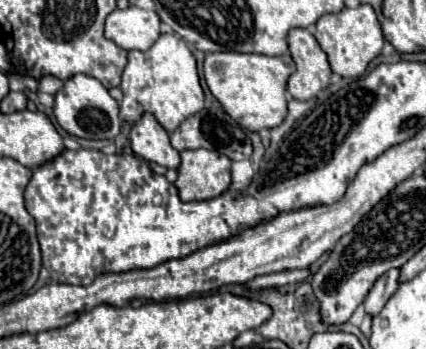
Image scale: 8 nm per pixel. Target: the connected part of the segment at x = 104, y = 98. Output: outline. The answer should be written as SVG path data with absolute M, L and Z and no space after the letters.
M73 75L63 83L63 89L55 95L53 113L57 123L71 135L83 139L115 139L121 129L119 105L109 91L89 75Z

